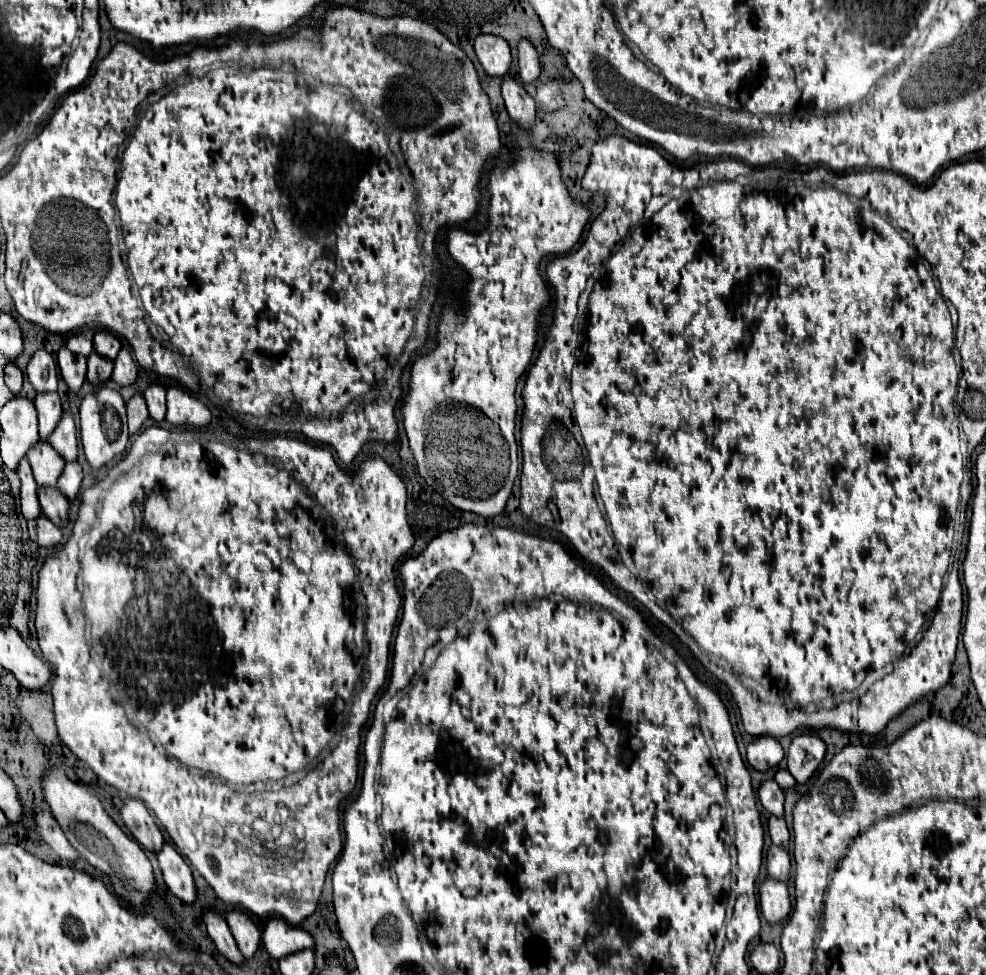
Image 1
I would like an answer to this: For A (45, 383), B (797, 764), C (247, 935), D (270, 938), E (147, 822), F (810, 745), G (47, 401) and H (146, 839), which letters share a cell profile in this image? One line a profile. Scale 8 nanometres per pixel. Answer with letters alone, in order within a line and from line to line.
A
B F
C
D
E H
G

